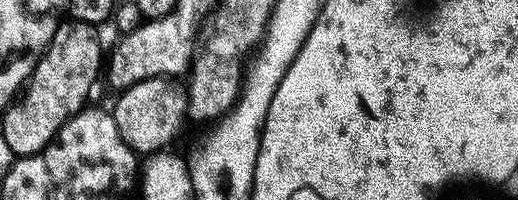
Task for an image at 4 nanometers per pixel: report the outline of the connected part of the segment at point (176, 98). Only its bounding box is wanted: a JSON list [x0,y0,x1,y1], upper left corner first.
[111,77,188,153]

